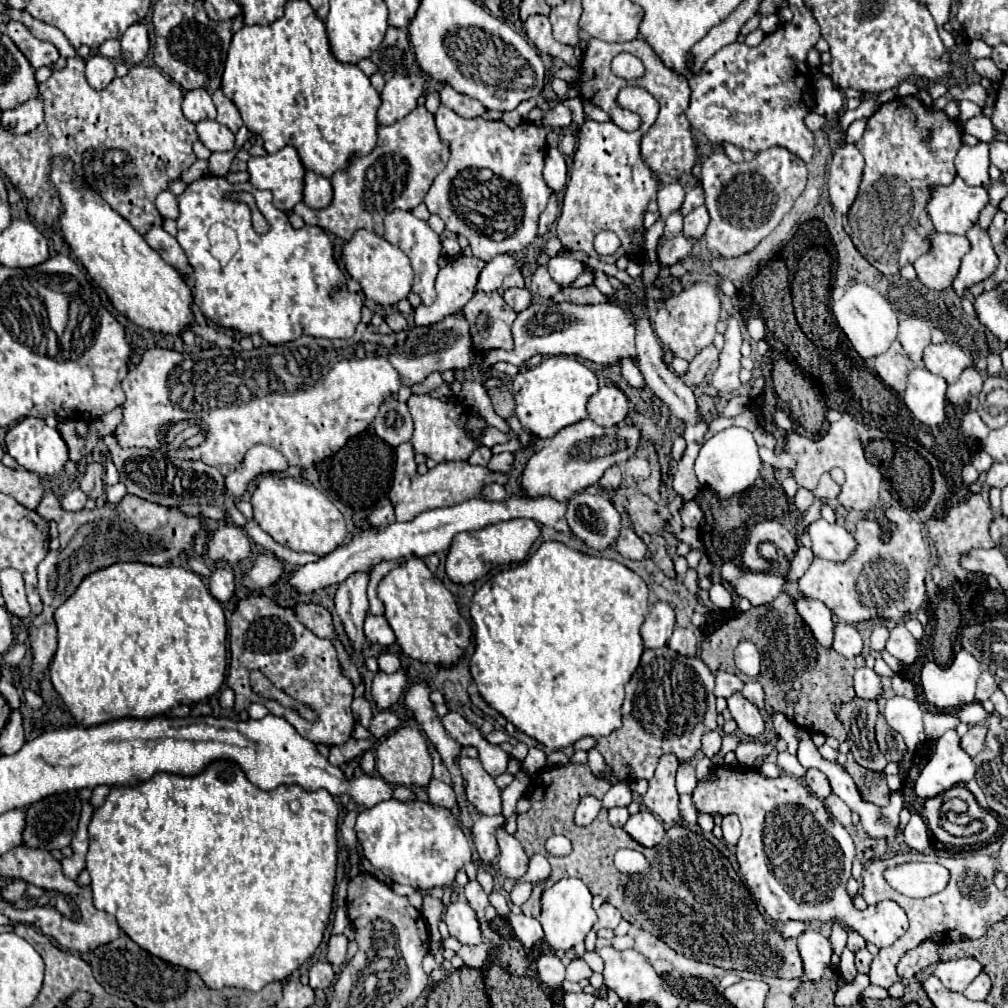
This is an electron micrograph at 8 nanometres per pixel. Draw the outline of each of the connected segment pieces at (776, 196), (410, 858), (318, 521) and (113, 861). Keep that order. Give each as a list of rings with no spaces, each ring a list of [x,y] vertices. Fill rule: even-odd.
[[[772,146],[768,150],[760,150],[754,154],[750,162],[732,162],[726,152],[714,152],[706,158],[702,164],[702,176],[700,182],[706,192],[706,208],[710,212],[710,224],[704,234],[706,248],[714,260],[724,258],[738,258],[748,252],[752,252],[780,222],[782,218],[792,210],[796,198],[804,192],[806,186],[808,168],[804,160],[796,158],[790,150],[784,150],[782,146]]]
[[[386,800],[376,804],[374,808],[362,810],[356,820],[356,834],[362,844],[364,856],[370,860],[374,868],[378,868],[384,876],[398,884],[410,884],[416,890],[427,891],[434,886],[450,886],[458,870],[472,858],[472,846],[464,830],[458,826],[458,820],[446,808],[436,808],[426,802],[398,802]]]
[[[280,472],[262,474],[252,492],[250,504],[254,508],[256,524],[286,548],[326,556],[346,538],[346,522],[340,510],[306,480],[296,480]]]
[[[214,760],[196,776],[176,776],[176,774],[154,774],[150,780],[138,782],[134,786],[112,786],[104,804],[94,810],[88,836],[90,848],[86,854],[86,868],[92,878],[94,906],[112,914],[118,926],[152,956],[164,958],[164,962],[182,966],[186,970],[198,972],[208,988],[244,988],[262,990],[274,980],[288,978],[298,970],[320,946],[326,924],[332,912],[332,892],[336,882],[336,854],[338,854],[339,807],[328,790],[306,792],[300,786],[280,786],[276,790],[264,792],[248,780],[244,770],[232,760]]]

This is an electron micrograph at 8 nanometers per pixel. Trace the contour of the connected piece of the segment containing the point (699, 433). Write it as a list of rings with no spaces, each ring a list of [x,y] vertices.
[[[700,418],[700,422],[696,422],[696,424],[684,422],[684,440],[686,440],[686,442],[690,442],[690,440],[700,440],[700,438],[706,434],[706,430],[708,430],[706,418]]]

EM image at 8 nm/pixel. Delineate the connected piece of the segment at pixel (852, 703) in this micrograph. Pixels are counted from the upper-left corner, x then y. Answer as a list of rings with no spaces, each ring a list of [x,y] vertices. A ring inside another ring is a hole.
[[[852,698],[848,702],[840,702],[836,710],[836,718],[844,724],[848,732],[848,744],[854,760],[874,772],[882,772],[888,760],[880,754],[874,740],[874,722],[878,718],[878,702]]]

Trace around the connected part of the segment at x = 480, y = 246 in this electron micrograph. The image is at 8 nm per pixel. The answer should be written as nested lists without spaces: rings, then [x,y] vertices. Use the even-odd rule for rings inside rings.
[[[440,104],[436,126],[450,144],[450,162],[432,182],[424,204],[438,214],[446,230],[466,236],[472,254],[490,262],[498,254],[518,254],[538,238],[538,218],[552,190],[542,178],[546,126],[522,122],[516,128],[484,118],[460,118]]]

